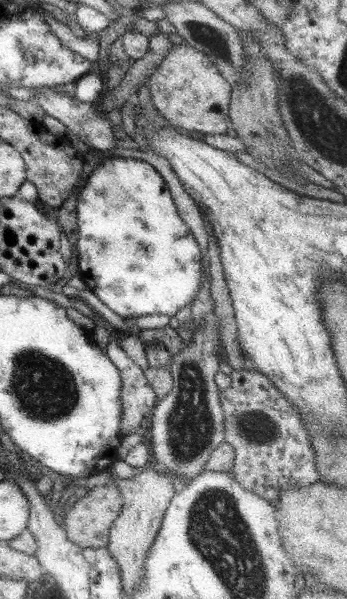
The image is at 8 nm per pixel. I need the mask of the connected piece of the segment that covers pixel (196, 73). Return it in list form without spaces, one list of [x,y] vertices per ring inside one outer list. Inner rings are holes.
[[[173,44],[165,59],[150,75],[146,85],[159,115],[170,124],[187,132],[208,135],[227,133],[232,123],[229,118],[232,85],[205,52],[189,44]]]

